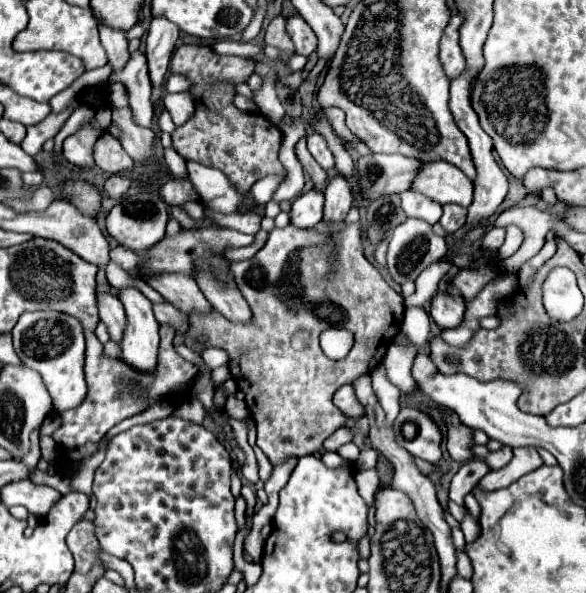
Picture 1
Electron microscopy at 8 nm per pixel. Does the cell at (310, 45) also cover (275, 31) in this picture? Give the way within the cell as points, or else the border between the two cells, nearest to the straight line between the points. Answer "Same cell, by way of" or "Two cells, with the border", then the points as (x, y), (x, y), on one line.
Two cells, with the border (287, 17), (286, 29), (288, 30), (289, 36), (292, 38), (295, 54)

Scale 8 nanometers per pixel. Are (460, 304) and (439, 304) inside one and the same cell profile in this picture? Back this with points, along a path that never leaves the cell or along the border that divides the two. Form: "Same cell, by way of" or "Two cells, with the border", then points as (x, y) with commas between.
Same cell, by way of (447, 299)

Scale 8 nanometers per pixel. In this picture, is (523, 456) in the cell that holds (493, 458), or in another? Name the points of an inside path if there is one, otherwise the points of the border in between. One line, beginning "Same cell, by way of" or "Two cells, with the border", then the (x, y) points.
Two cells, with the border (491, 470), (498, 470), (502, 467), (505, 467), (512, 460), (513, 448)

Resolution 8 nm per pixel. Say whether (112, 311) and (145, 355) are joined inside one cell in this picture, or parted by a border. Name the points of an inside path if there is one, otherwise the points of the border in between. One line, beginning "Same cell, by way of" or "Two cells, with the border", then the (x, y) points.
Two cells, with the border (118, 297), (124, 306), (127, 319), (120, 343)

